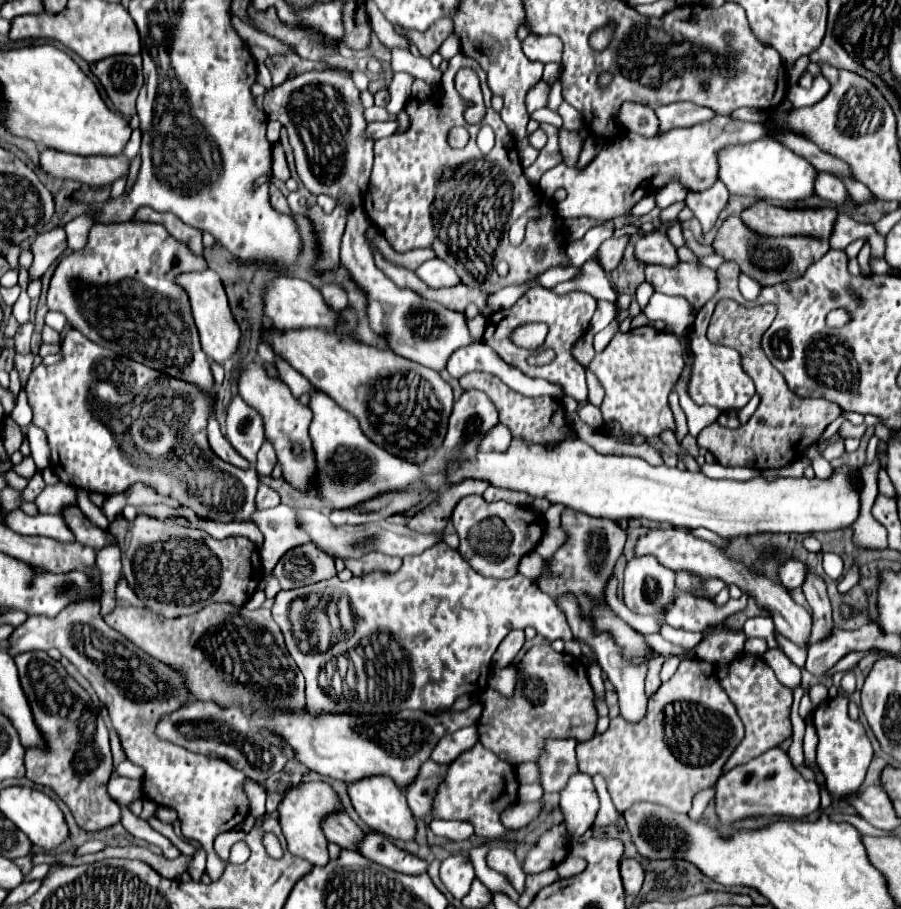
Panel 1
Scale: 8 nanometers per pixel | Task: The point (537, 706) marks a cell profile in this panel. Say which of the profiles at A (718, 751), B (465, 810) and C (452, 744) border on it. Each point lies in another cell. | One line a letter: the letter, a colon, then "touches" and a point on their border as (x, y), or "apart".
A: touches (586, 739)
B: touches (495, 754)
C: touches (477, 733)

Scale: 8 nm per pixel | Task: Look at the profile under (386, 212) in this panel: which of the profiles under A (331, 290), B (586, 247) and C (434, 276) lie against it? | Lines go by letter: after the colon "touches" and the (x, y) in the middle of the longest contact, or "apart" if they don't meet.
A: apart
B: touches (566, 255)
C: touches (451, 267)

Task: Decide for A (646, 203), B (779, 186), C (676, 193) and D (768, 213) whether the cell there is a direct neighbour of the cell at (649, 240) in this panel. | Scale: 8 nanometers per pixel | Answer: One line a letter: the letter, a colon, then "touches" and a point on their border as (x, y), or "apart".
A: apart
B: apart
C: apart
D: apart

